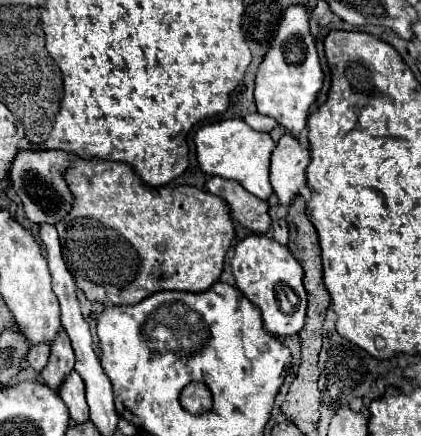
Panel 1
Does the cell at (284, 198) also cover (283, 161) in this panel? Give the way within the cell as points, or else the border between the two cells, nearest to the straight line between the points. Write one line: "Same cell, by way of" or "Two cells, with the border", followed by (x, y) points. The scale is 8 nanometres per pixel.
Same cell, by way of (284, 180)

